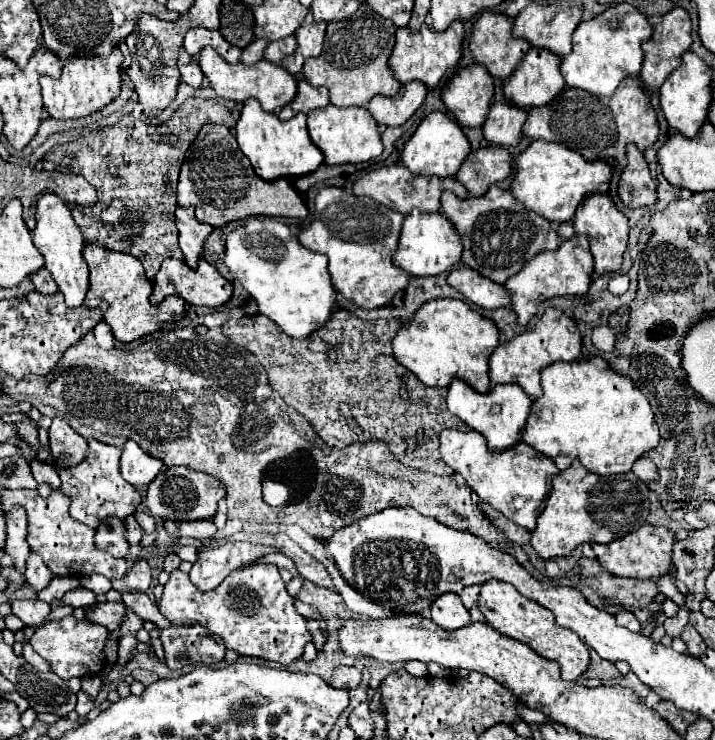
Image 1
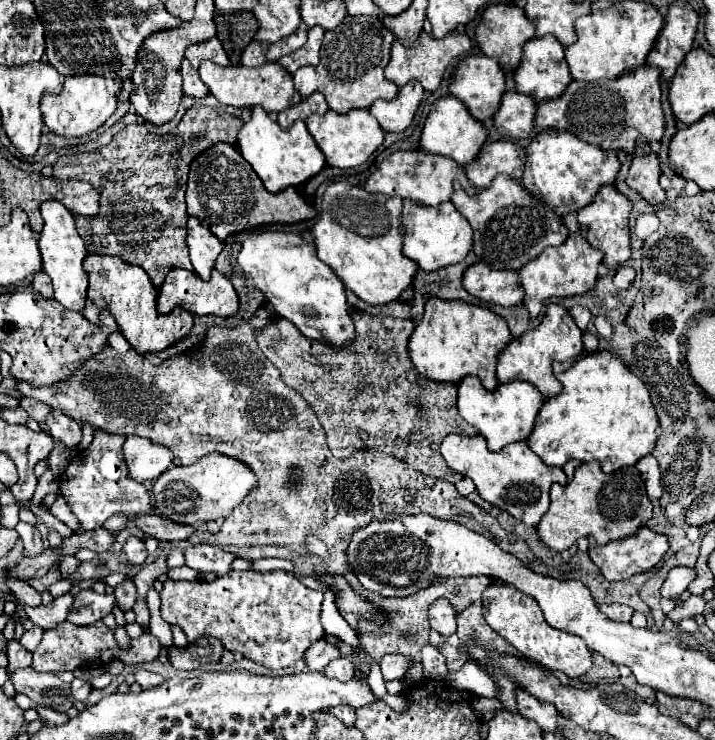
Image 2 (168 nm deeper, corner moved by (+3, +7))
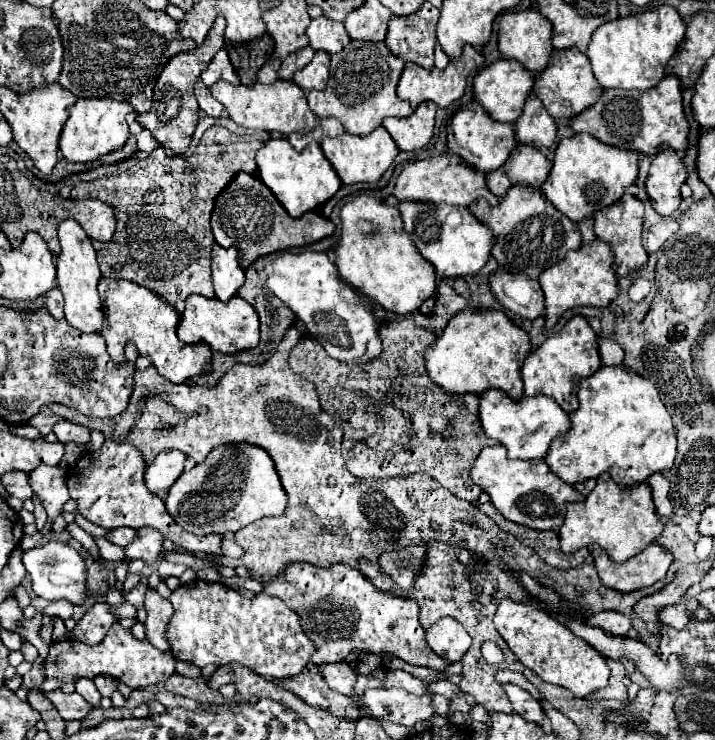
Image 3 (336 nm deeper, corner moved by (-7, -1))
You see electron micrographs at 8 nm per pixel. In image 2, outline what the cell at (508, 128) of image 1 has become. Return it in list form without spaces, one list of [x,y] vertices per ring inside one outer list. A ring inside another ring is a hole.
[[[508,91],[502,95],[502,103],[498,113],[494,113],[492,121],[496,131],[508,139],[524,139],[532,131],[532,121],[536,113],[536,101],[516,91]]]

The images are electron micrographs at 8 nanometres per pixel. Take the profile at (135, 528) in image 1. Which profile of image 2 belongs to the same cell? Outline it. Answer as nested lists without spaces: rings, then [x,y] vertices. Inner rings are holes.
[[[116,513],[114,517],[110,517],[106,523],[104,523],[106,529],[114,531],[114,533],[122,533],[126,527],[128,527],[128,517],[122,517],[120,513]]]

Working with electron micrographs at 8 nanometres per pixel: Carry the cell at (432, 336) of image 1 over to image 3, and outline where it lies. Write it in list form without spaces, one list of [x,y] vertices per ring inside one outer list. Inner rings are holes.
[[[464,311],[454,317],[436,343],[426,353],[426,371],[448,393],[480,395],[488,389],[502,389],[510,399],[520,401],[524,385],[520,369],[532,345],[524,329],[520,329],[504,311]]]

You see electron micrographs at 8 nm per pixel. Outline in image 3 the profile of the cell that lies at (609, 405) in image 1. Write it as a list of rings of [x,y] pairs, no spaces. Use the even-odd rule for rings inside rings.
[[[624,365],[600,367],[592,377],[580,381],[578,401],[580,407],[570,413],[570,431],[552,443],[546,457],[548,467],[562,481],[576,485],[608,473],[620,485],[634,485],[658,471],[672,469],[676,459],[676,429],[650,379],[640,377]]]

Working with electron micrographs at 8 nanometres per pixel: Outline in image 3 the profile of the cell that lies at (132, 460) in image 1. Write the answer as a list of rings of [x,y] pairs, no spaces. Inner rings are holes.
[[[178,449],[158,453],[154,463],[150,467],[146,467],[146,487],[152,493],[168,491],[172,487],[172,483],[184,471],[184,461],[186,461],[186,455]]]

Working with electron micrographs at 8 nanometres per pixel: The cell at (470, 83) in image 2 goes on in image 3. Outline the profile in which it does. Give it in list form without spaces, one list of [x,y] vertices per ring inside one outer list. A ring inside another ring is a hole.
[[[498,59],[496,63],[482,69],[474,77],[476,101],[490,113],[490,117],[496,117],[496,121],[504,123],[514,123],[520,117],[526,99],[532,95],[532,87],[534,87],[534,75],[528,73],[528,69],[524,69],[514,59]]]

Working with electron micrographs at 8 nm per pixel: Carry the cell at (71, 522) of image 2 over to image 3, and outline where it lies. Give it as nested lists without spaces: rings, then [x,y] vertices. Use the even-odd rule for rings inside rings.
[[[96,537],[95,543],[100,551],[100,554],[104,559],[115,561],[115,560],[124,560],[125,553],[124,548],[120,547],[118,545],[114,545],[110,543],[106,538],[104,537]]]

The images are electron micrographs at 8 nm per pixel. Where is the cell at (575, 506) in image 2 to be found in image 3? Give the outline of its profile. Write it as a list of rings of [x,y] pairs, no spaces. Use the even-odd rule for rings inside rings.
[[[608,473],[598,477],[594,491],[580,503],[568,503],[568,513],[564,525],[560,529],[560,549],[564,553],[574,553],[580,547],[588,547],[592,543],[600,545],[608,557],[616,563],[624,563],[630,557],[642,553],[648,543],[654,543],[664,531],[664,523],[660,521],[654,503],[652,489],[648,483],[640,485],[618,485],[612,481]]]

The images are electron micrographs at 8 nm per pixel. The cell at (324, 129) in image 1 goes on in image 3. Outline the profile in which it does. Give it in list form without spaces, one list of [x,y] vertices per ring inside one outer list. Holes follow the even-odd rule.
[[[378,127],[372,135],[368,137],[354,137],[350,133],[344,133],[342,137],[330,139],[326,137],[320,143],[326,159],[330,161],[332,169],[336,171],[336,175],[340,177],[340,181],[344,185],[354,185],[354,183],[376,183],[382,179],[382,175],[386,173],[386,169],[390,167],[390,163],[394,161],[394,157],[400,153],[400,149],[394,145],[392,137],[388,135],[388,131],[384,127]]]

